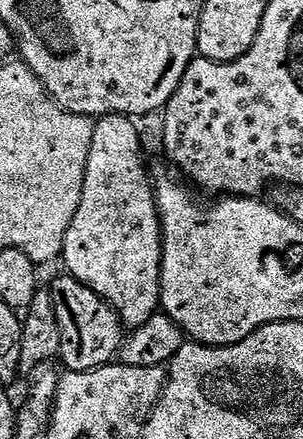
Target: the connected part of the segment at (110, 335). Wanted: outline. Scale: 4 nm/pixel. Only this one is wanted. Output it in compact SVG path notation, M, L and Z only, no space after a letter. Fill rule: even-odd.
M68 273L62 276L62 279L48 284L47 290L55 307L55 321L59 325L61 338L59 359L60 362L65 362L64 370L90 371L109 366L118 358L118 351L121 348L123 340L121 318L87 285L83 285Z

